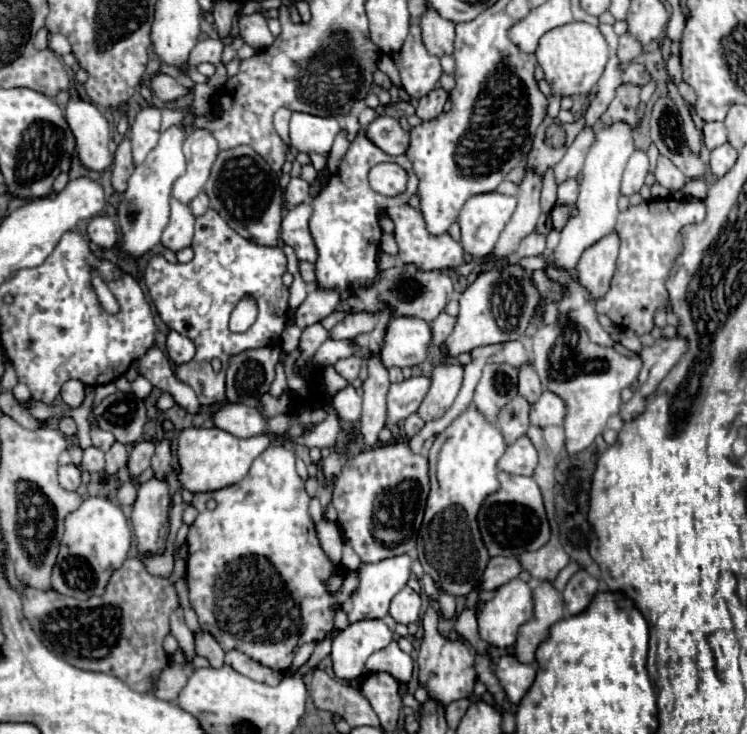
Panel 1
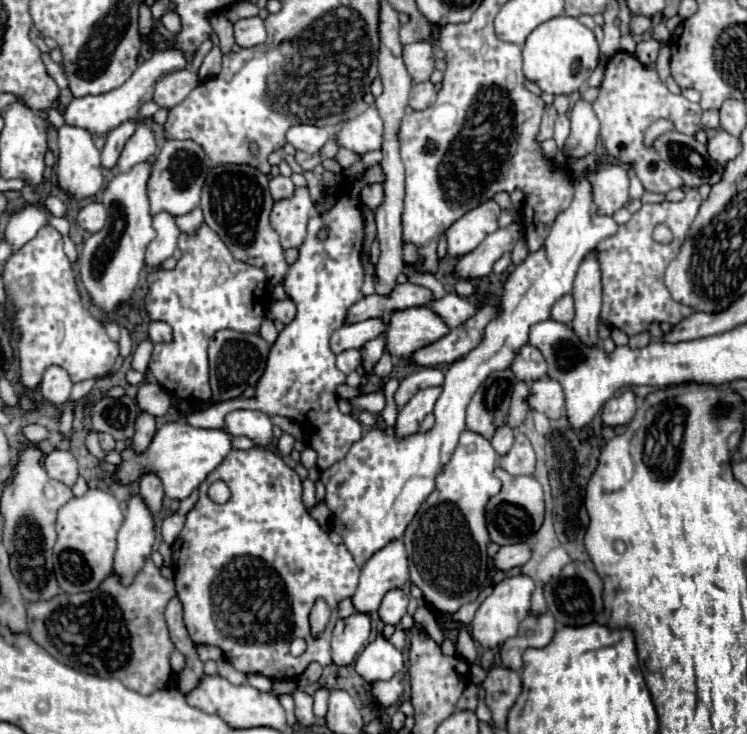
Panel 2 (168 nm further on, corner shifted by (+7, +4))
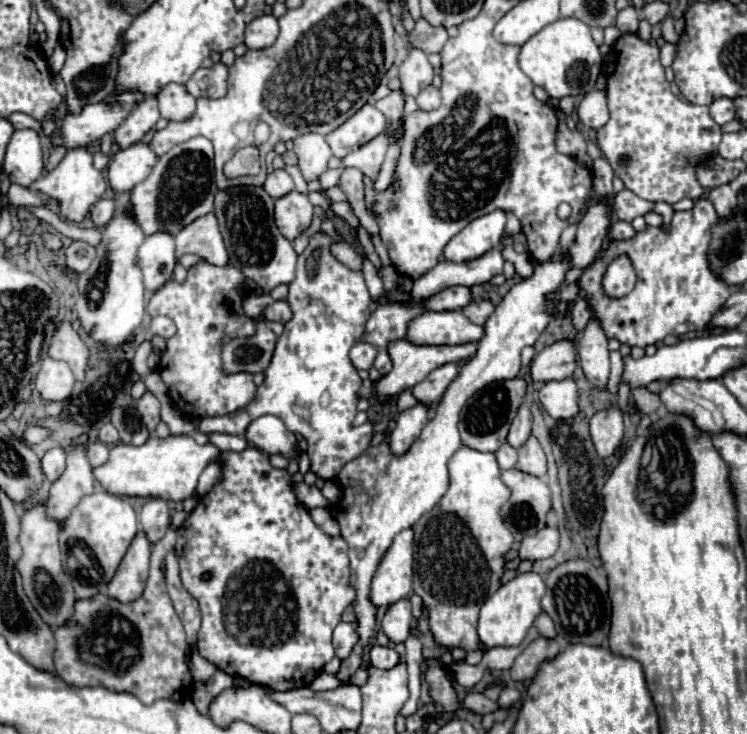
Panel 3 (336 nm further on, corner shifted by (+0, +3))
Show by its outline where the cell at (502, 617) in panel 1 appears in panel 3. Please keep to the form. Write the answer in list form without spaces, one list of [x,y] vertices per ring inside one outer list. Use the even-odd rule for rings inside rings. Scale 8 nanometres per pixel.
[[[521,573],[509,583],[501,585],[497,593],[493,593],[479,615],[479,639],[489,649],[491,647],[517,647],[527,637],[533,621],[541,613],[541,597],[545,593],[545,583],[537,573]]]

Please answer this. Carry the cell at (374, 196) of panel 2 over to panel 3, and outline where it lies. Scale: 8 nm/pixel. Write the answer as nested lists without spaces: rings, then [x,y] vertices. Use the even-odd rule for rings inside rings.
[[[383,133],[381,137],[375,137],[373,141],[369,141],[363,147],[351,151],[347,157],[341,159],[341,167],[357,167],[367,177],[371,177],[371,181],[377,181],[385,153],[387,153],[387,133]]]

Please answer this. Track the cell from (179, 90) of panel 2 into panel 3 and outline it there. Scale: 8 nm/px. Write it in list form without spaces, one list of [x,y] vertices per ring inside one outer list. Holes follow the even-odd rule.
[[[169,83],[163,89],[159,89],[159,93],[155,97],[159,101],[161,117],[165,117],[169,121],[183,121],[183,119],[191,117],[191,113],[195,111],[195,97],[191,97],[191,93],[187,93],[185,85]]]

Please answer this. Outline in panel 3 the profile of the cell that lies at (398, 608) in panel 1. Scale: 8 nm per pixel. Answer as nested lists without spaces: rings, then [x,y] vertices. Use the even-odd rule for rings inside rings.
[[[399,599],[397,603],[389,605],[381,629],[393,643],[403,643],[411,631],[411,603],[409,599]]]

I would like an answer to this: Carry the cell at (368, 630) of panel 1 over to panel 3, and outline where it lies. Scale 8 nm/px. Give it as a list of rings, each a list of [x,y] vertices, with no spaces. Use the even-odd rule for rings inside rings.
[[[339,623],[333,631],[333,647],[335,647],[335,655],[339,659],[347,659],[351,655],[351,649],[355,649],[359,641],[357,635],[357,625],[355,623]]]

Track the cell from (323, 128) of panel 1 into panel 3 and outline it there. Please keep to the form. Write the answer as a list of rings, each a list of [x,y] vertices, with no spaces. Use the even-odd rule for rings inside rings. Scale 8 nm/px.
[[[305,133],[297,137],[293,143],[295,143],[293,151],[299,157],[299,169],[305,181],[319,179],[319,175],[327,171],[327,161],[333,157],[325,135]]]

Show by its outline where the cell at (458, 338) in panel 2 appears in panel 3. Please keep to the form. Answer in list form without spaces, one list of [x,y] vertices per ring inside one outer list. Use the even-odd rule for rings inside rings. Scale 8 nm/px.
[[[407,339],[393,341],[393,343],[389,343],[389,355],[391,355],[391,361],[393,361],[393,371],[389,375],[385,375],[377,383],[379,399],[385,401],[389,397],[399,395],[403,389],[421,383],[429,375],[429,371],[433,371],[433,369],[437,369],[437,367],[441,367],[445,363],[457,363],[457,361],[469,359],[475,351],[477,351],[475,343],[463,343],[463,345],[421,345],[419,347],[419,345],[409,343]]]

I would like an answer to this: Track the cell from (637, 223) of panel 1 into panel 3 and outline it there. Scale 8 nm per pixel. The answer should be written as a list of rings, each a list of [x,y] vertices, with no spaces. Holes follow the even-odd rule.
[[[699,197],[693,209],[673,213],[669,235],[659,227],[647,227],[627,241],[611,241],[609,247],[597,255],[593,265],[583,273],[581,283],[607,337],[615,337],[631,347],[647,347],[663,341],[669,333],[683,335],[689,331],[703,331],[709,325],[713,313],[719,311],[731,295],[729,287],[719,281],[707,265],[707,245],[711,241],[709,229],[717,217],[719,215],[707,197]],[[621,255],[631,259],[637,283],[627,297],[607,297],[603,293],[603,273],[607,271],[607,265]]]

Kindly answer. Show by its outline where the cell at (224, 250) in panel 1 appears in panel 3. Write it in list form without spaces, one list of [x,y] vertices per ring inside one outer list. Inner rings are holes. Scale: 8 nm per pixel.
[[[201,259],[189,269],[185,283],[171,279],[149,301],[149,315],[167,315],[177,325],[177,333],[167,341],[157,369],[173,405],[191,419],[233,413],[255,397],[257,387],[253,375],[223,375],[219,371],[219,349],[223,341],[229,337],[251,337],[255,333],[255,321],[243,313],[243,303],[249,293],[247,277],[241,269],[231,263],[219,267]]]

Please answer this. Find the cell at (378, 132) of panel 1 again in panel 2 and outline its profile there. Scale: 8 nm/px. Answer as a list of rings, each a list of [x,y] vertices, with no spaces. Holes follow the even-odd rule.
[[[368,106],[356,118],[350,118],[344,124],[340,124],[334,138],[340,148],[348,148],[354,154],[366,154],[372,150],[380,150],[382,132],[384,132],[382,118],[378,116],[374,106]]]

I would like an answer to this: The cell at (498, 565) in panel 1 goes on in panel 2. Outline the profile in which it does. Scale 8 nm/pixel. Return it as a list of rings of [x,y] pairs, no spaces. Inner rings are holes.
[[[520,542],[520,544],[508,544],[502,546],[498,550],[498,554],[494,556],[494,564],[498,570],[510,570],[514,566],[524,566],[532,556],[532,550],[528,544]]]

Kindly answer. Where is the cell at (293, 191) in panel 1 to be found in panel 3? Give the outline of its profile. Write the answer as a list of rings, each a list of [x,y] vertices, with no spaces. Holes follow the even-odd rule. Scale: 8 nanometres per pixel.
[[[277,169],[271,175],[267,175],[267,181],[263,187],[273,199],[279,199],[279,197],[285,197],[287,193],[291,193],[295,189],[295,183],[283,169]]]

